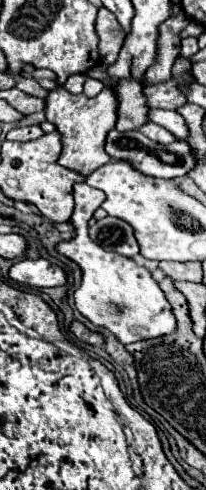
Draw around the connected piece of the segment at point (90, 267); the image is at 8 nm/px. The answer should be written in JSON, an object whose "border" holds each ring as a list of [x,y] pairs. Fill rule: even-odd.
{"border":[[[76,183],[74,185],[74,213],[72,213],[76,237],[70,241],[62,241],[56,247],[58,253],[76,261],[82,269],[82,285],[74,293],[76,309],[96,327],[106,327],[108,331],[112,331],[124,345],[140,341],[140,339],[172,335],[178,327],[176,317],[162,289],[152,279],[150,271],[136,265],[132,259],[126,259],[118,253],[110,253],[102,249],[100,245],[96,245],[94,241],[90,241],[88,221],[92,213],[102,205],[102,201],[104,201],[102,191],[86,183]]]}

